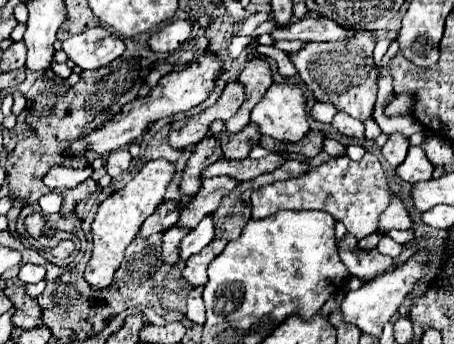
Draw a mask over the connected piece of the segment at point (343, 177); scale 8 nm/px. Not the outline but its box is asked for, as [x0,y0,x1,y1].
[252,152,390,240]

